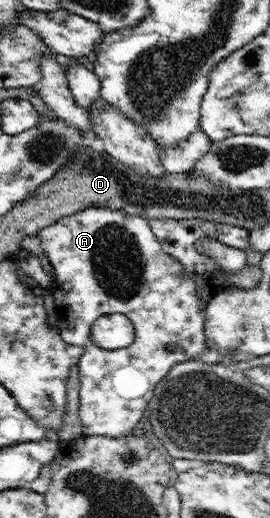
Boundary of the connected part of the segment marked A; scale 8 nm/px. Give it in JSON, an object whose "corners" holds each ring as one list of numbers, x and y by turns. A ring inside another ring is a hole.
{"corners":[[89,207,85,210,80,210,75,214,70,214,61,220,57,220,54,224,42,229,39,233,41,247,47,255,47,259,51,261,53,267,53,279,50,284,53,290,53,298,55,299,55,312,58,320,57,331,62,336,62,339,69,345,79,345,85,349,83,356,78,362,78,374,80,376,80,391,79,391,79,418,82,424,83,435,102,435,109,438,127,437,133,433,133,428,137,426,141,417,148,410,148,402,153,398,157,383,175,366,178,362,183,362,189,359,202,356,203,350,206,348,205,342,205,308,208,302,200,302,195,281,185,275,183,265,167,254,162,249,161,243,158,241,155,234,151,231,151,226,145,217,139,215,130,215,125,211,113,210,109,207],[113,313,121,313,130,318,135,329,134,341,125,348,118,348,115,351,105,350,95,346,90,341,90,334,93,323,103,315]]}

